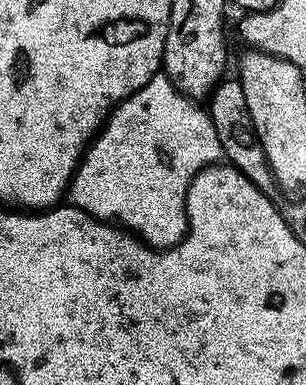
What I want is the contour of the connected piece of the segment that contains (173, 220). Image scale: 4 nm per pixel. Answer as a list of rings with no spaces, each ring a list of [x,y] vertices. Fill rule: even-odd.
[[[162,74],[145,82],[145,86],[138,88],[132,96],[120,100],[110,109],[105,123],[82,153],[69,183],[70,203],[96,220],[121,222],[126,231],[156,250],[178,243],[186,231],[187,183],[200,168],[212,163],[221,149],[221,137],[214,119],[195,104],[198,103],[182,96]]]

